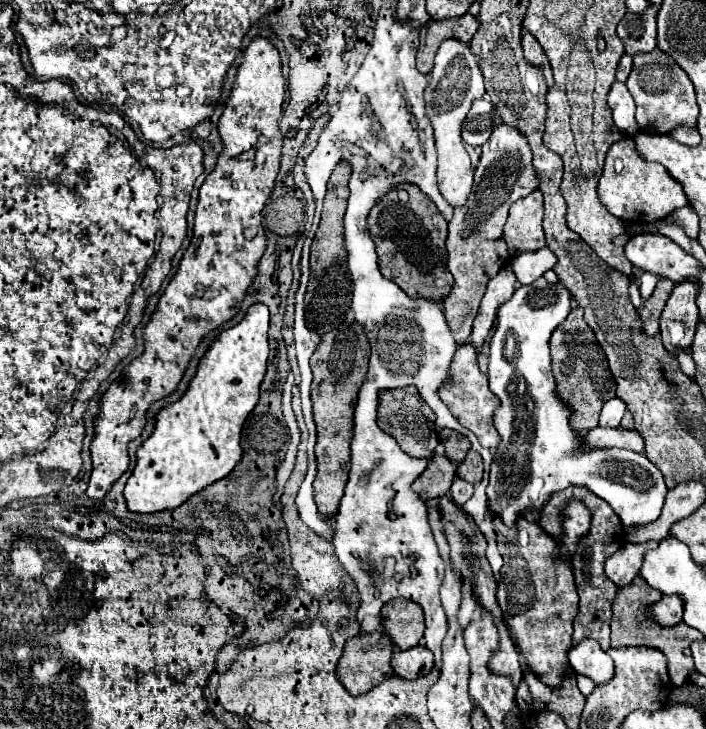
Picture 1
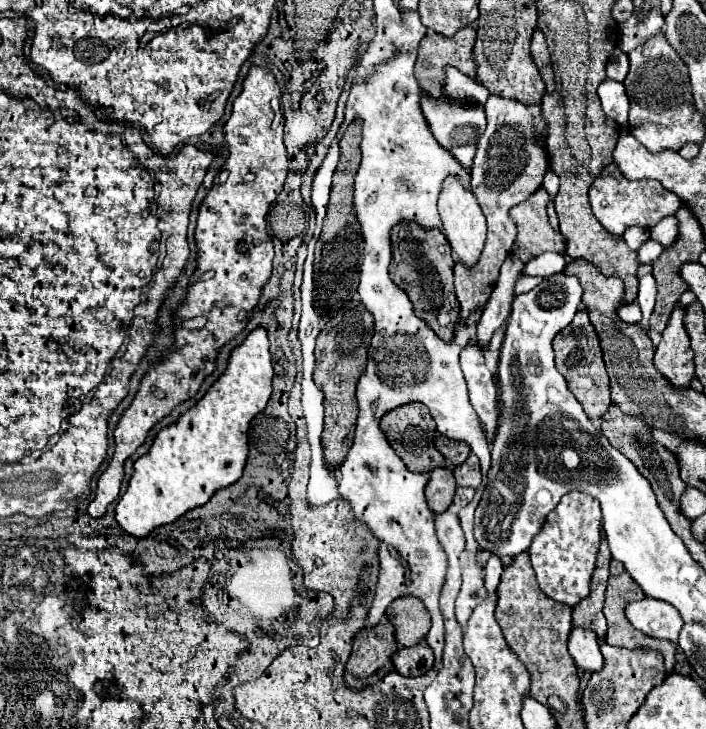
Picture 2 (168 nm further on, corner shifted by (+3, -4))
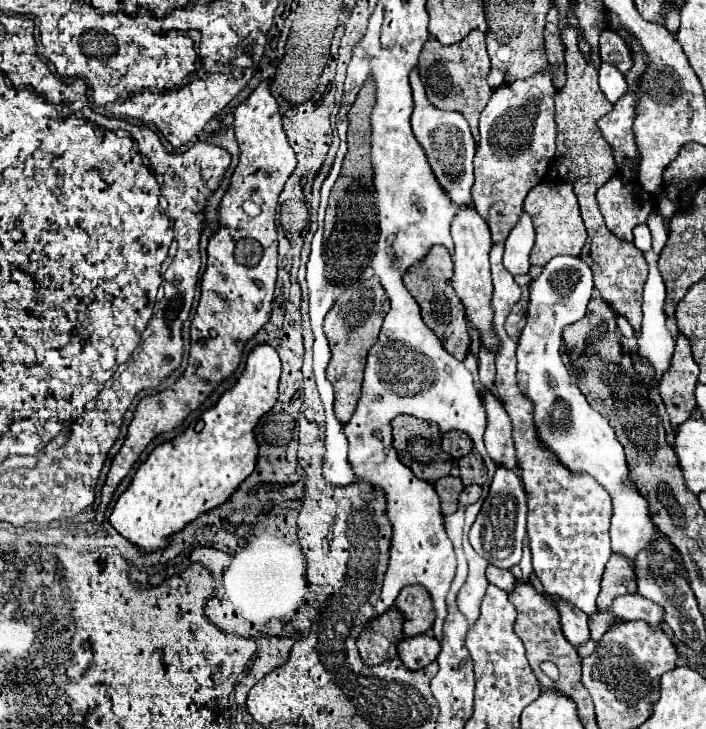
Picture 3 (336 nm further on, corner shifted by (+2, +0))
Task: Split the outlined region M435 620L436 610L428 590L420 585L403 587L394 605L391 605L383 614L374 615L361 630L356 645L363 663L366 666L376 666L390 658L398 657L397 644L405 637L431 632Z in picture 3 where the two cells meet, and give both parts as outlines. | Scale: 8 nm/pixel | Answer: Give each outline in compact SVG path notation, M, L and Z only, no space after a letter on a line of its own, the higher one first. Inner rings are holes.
M410 585L399 591L394 606L404 615L403 633L413 637L431 632L436 620L433 599L425 587Z
M394 605L365 623L356 645L366 666L380 665L398 657L397 644L405 638L403 623L404 615Z

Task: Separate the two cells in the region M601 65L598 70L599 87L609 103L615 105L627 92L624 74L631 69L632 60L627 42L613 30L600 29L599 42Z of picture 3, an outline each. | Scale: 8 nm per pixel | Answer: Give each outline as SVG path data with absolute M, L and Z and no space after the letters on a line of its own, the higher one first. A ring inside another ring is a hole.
M608 27L600 29L598 45L601 61L613 64L623 75L631 69L630 48L613 30Z
M601 61L598 70L598 82L603 94L613 105L627 92L628 86L624 75L617 67L608 64L608 62Z

